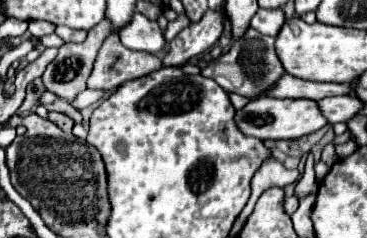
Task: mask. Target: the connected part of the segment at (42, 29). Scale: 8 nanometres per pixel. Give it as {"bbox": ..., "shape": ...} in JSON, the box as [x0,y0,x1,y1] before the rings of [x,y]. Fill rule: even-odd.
{"bbox":[28,20,55,39],"shape":[[[32,20],[28,22],[28,31],[38,39],[45,35],[54,33],[55,25],[43,20]]]}

